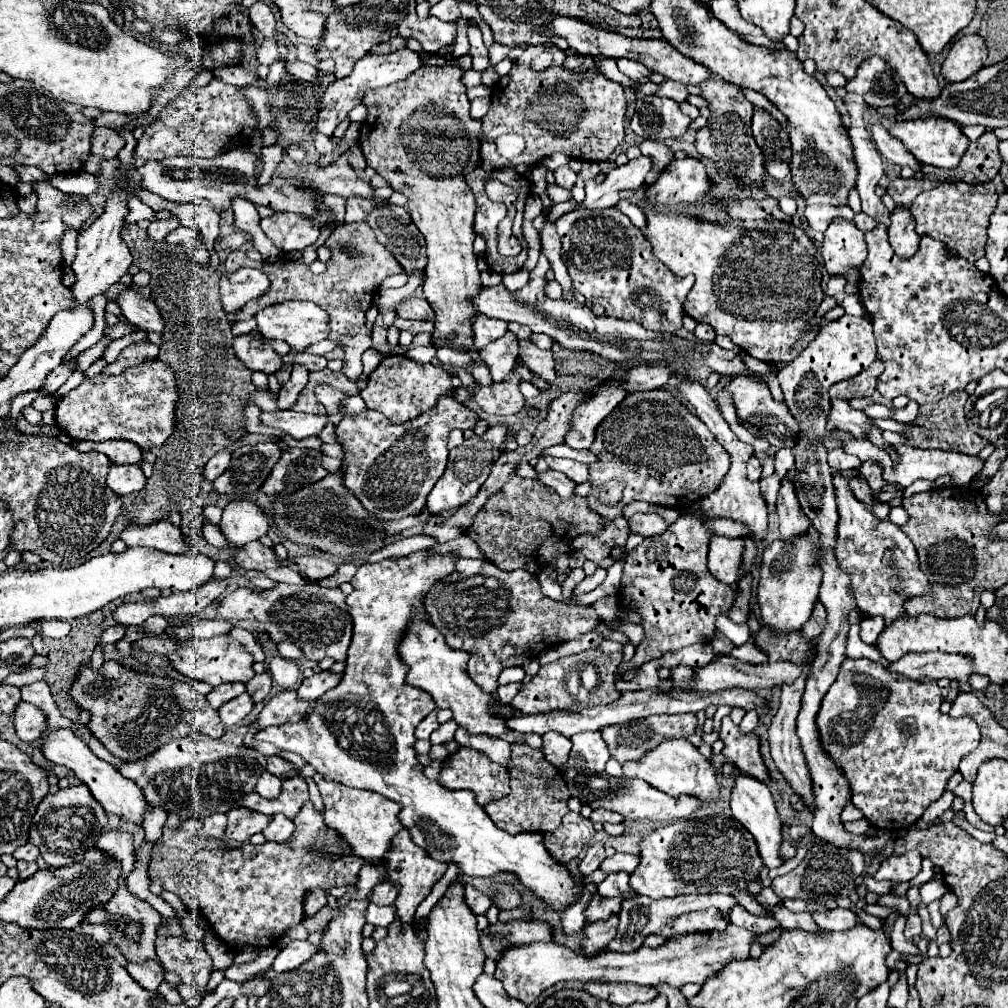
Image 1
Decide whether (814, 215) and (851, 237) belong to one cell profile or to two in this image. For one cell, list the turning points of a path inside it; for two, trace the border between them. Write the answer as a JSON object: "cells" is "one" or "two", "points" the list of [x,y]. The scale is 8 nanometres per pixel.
{"cells":"two","points":[[824,233],[827,230],[827,227],[836,218],[842,218],[842,220],[853,221]]}

